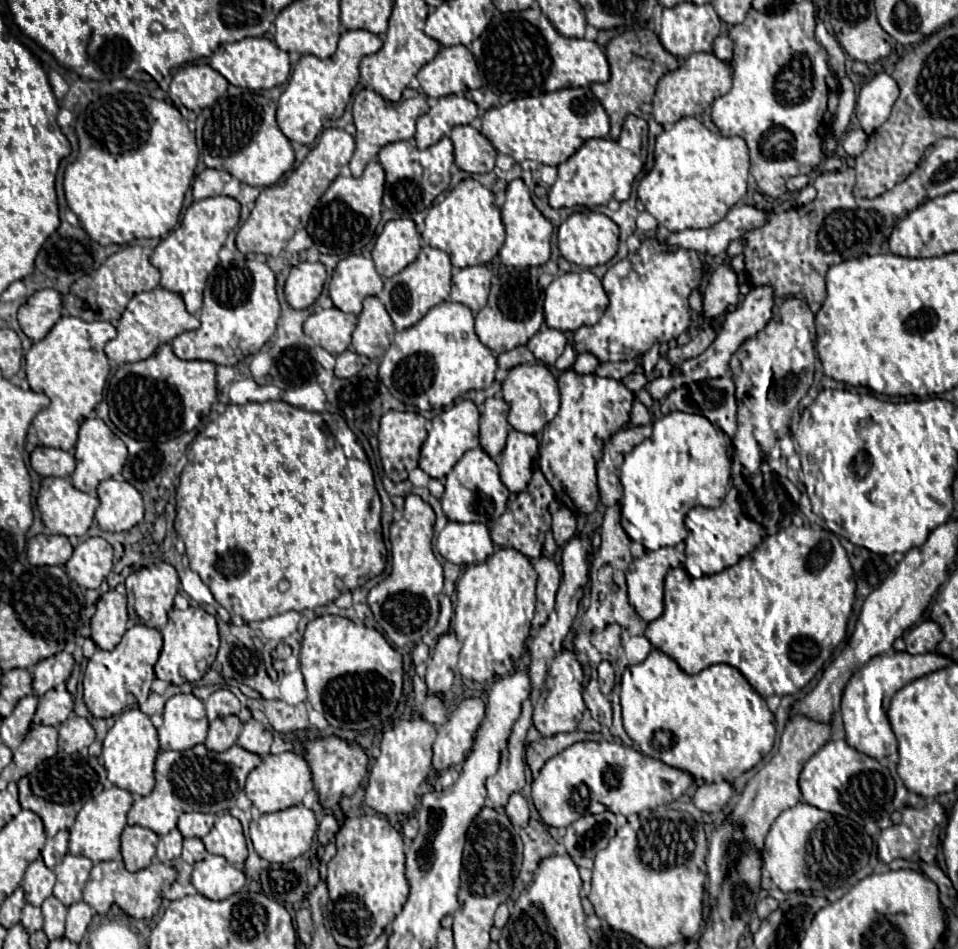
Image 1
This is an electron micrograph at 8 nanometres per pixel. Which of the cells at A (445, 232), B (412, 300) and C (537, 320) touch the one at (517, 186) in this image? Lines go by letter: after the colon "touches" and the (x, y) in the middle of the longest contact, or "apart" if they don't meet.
A: touches (504, 230)
B: apart
C: touches (520, 268)

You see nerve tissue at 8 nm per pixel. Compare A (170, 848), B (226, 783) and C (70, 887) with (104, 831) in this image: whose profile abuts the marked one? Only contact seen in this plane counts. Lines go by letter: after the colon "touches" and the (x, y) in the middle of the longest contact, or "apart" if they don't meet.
A: apart
B: touches (127, 814)
C: touches (81, 855)

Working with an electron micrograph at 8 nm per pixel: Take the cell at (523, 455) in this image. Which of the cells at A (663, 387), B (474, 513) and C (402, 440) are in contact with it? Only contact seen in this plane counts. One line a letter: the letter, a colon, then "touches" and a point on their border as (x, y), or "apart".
A: apart
B: touches (501, 480)
C: apart

